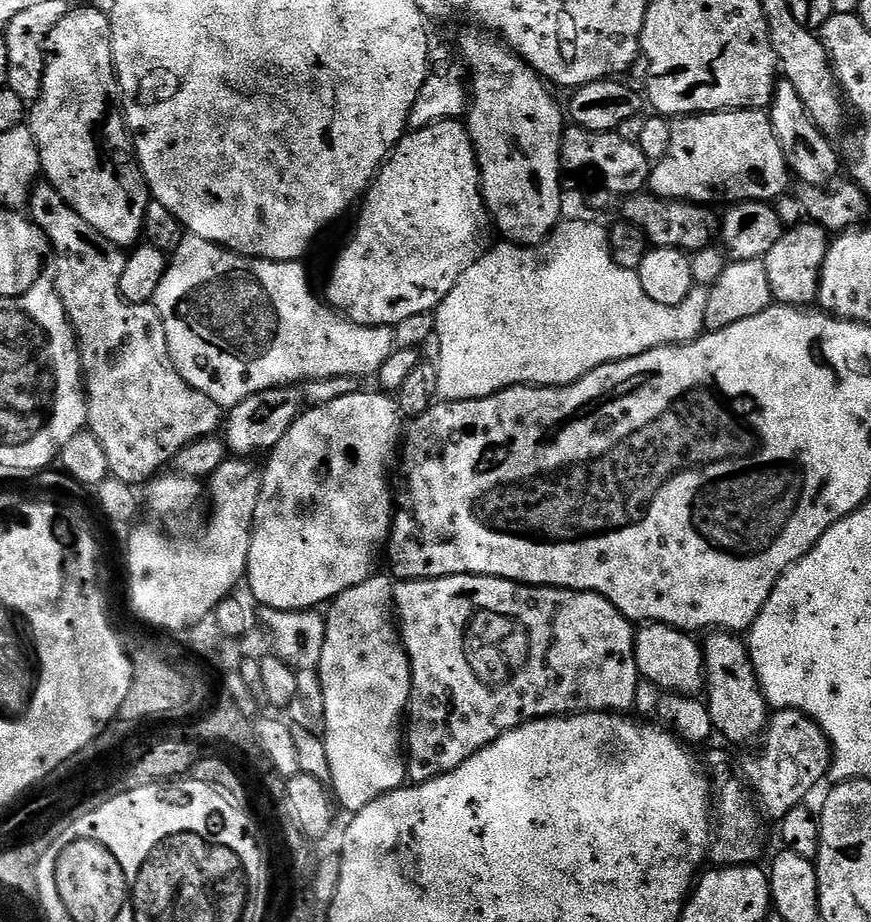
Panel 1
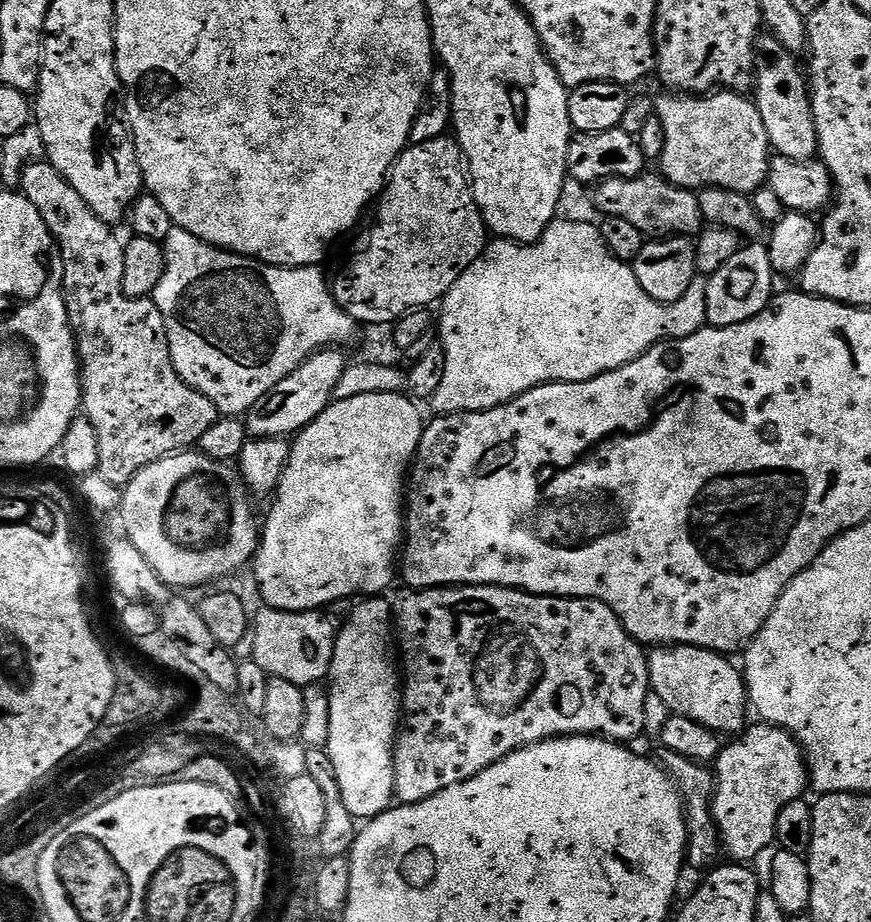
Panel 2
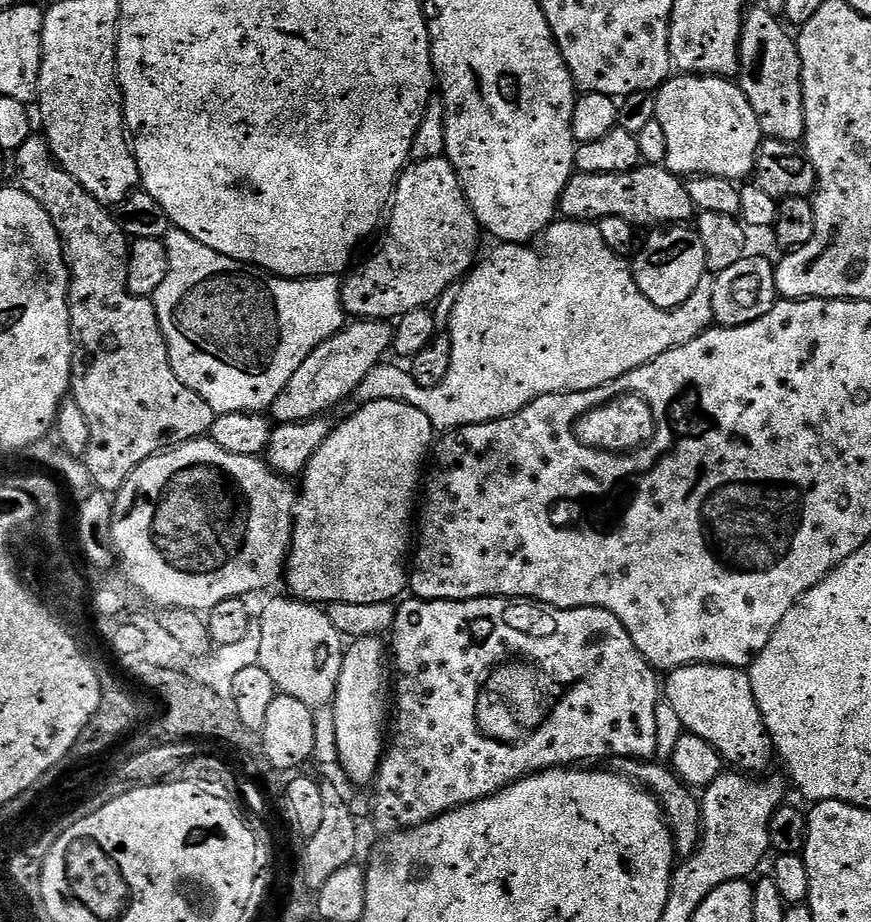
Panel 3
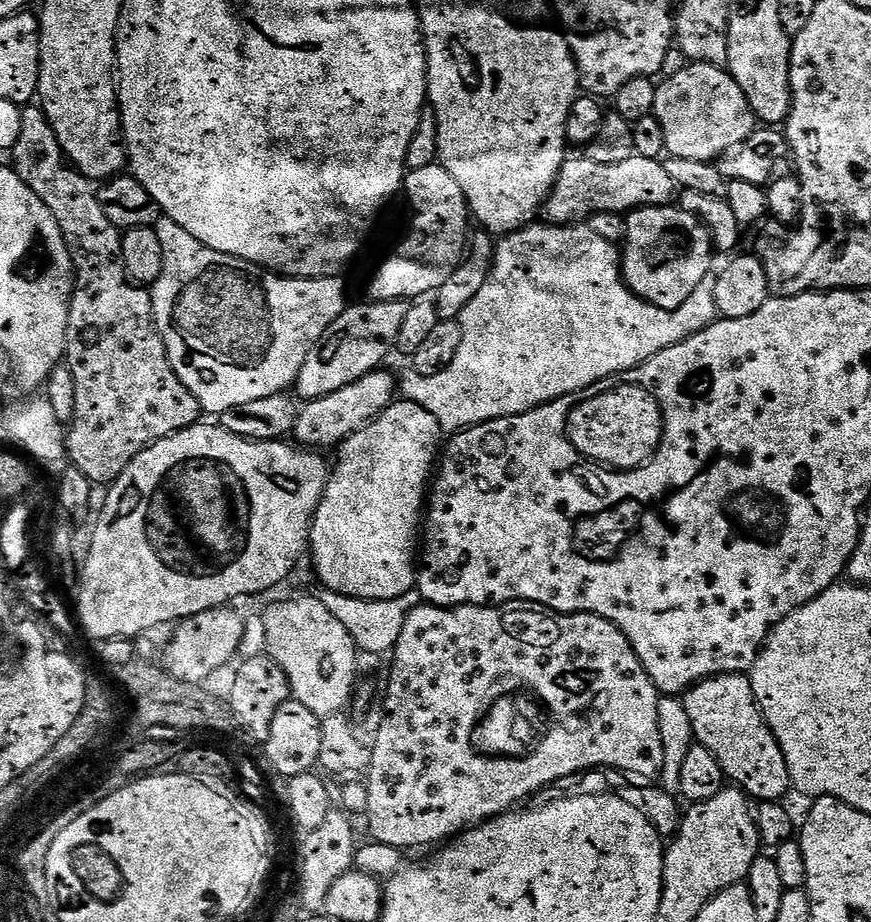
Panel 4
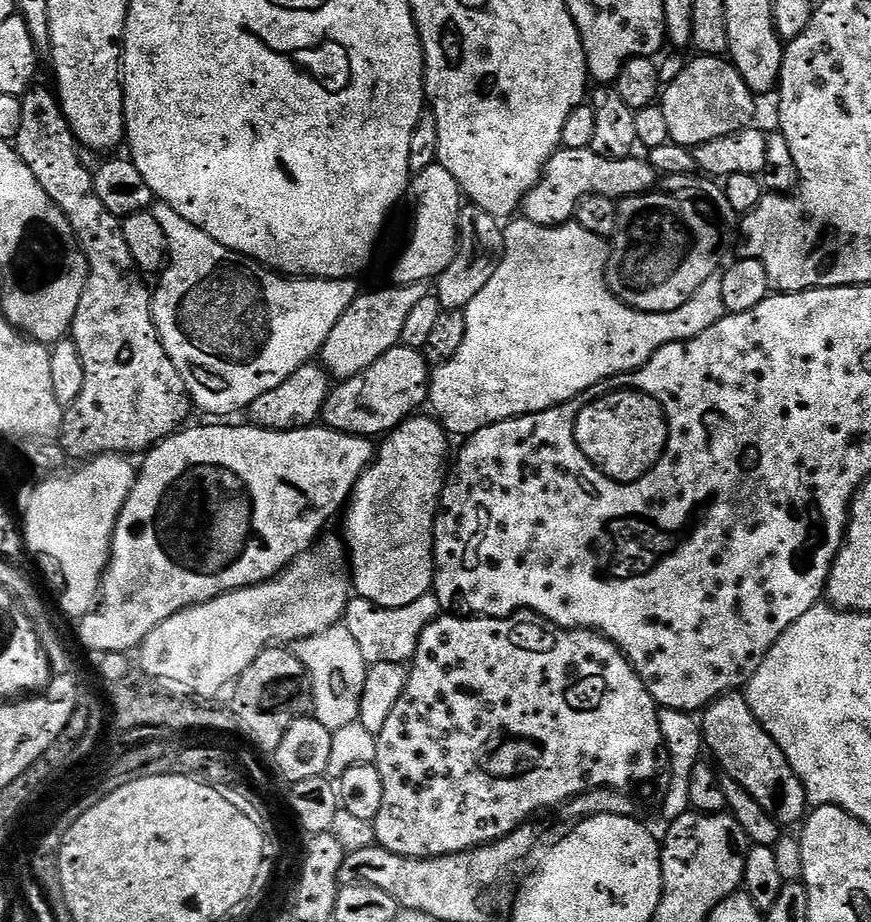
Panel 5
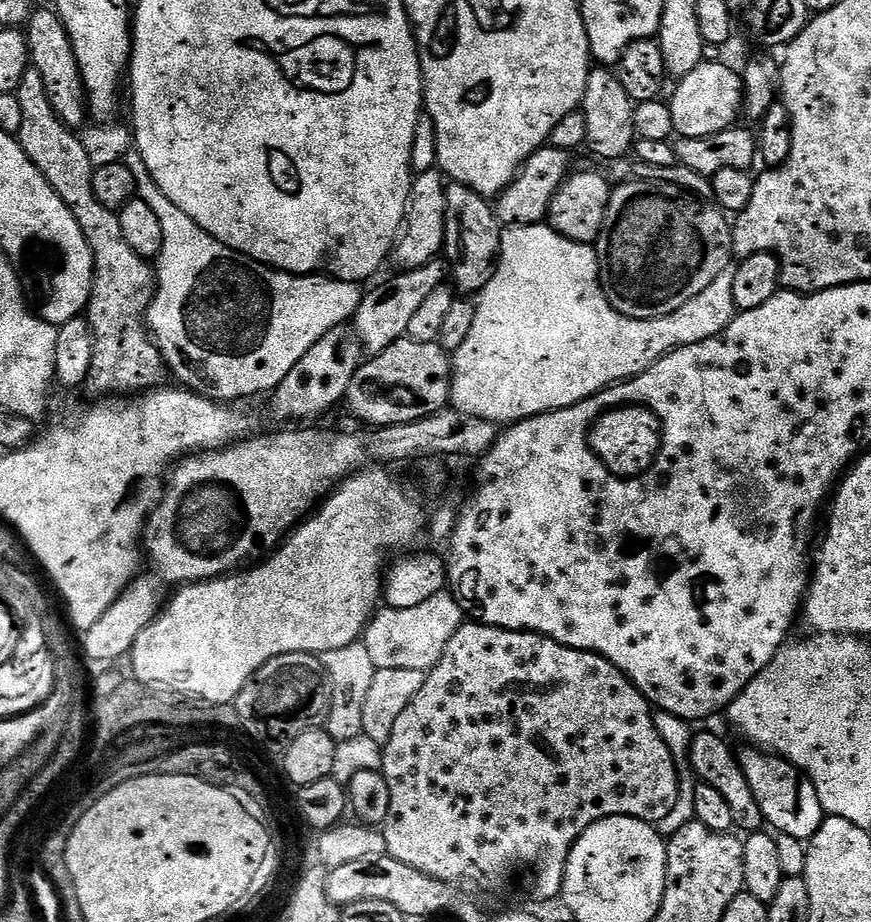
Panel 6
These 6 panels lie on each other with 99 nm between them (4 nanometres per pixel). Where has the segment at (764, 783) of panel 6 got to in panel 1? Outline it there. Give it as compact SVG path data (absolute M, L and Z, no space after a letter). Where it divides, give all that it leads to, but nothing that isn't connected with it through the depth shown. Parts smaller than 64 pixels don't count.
M668 624L643 625L644 629L636 632L634 658L641 677L652 684L657 684L664 692L680 692L683 696L696 696L706 688L704 678L704 654L699 643L691 635L671 628Z

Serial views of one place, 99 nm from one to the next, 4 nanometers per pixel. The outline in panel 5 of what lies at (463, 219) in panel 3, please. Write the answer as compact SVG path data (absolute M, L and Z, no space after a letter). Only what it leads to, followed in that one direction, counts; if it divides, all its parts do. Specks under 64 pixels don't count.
M439 162L426 170L415 173L410 184L410 192L416 195L416 221L412 224L412 237L404 248L404 253L396 260L392 276L397 285L423 284L435 281L450 266L456 253L456 227L462 207L462 193L454 174Z

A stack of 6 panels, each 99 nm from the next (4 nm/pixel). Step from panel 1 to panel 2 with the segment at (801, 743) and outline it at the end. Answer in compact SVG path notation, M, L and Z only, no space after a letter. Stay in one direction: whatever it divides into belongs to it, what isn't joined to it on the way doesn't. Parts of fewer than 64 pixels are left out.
M753 723L733 744L725 743L720 749L720 757L714 761L716 780L714 791L710 797L712 819L716 822L716 830L723 851L728 852L727 859L732 862L752 862L768 847L773 847L776 838L778 814L782 814L782 806L790 806L790 802L801 799L804 791L809 791L808 761L800 744L785 728L775 728L772 724Z

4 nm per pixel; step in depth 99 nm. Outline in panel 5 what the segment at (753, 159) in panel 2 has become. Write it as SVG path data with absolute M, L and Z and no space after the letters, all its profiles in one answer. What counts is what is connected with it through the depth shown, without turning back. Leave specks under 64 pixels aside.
M719 56L695 57L672 81L667 81L658 106L666 114L671 143L696 149L699 144L714 142L714 138L741 132L753 123L757 97L746 86L738 70Z

